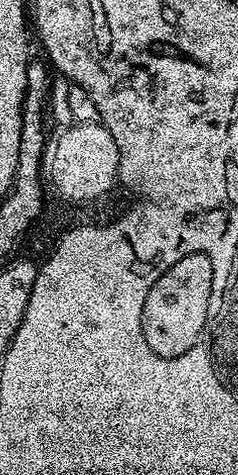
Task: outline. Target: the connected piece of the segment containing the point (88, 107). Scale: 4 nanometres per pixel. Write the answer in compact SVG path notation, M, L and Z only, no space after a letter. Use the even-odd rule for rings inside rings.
M42 49L32 61L35 66L40 66L40 70L44 70L44 94L40 94L40 158L36 158L36 186L40 186L40 170L46 170L46 154L48 154L50 144L54 140L60 140L64 134L78 130L78 128L98 128L98 130L106 132L106 136L112 140L114 152L116 152L114 170L116 170L116 166L122 166L122 152L125 151L125 145L121 144L114 135L111 125L103 115L103 110L100 110L99 103L96 103L92 94L88 94L86 87L81 83L75 83L75 78L72 78L68 71L61 70L50 50ZM56 86L60 86L60 98L68 108L66 122L60 122L58 114L56 114Z

